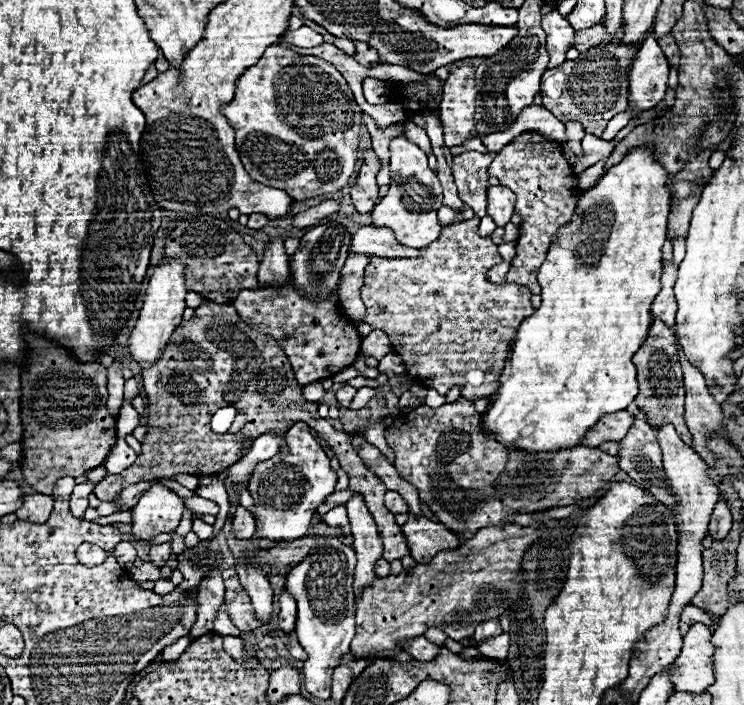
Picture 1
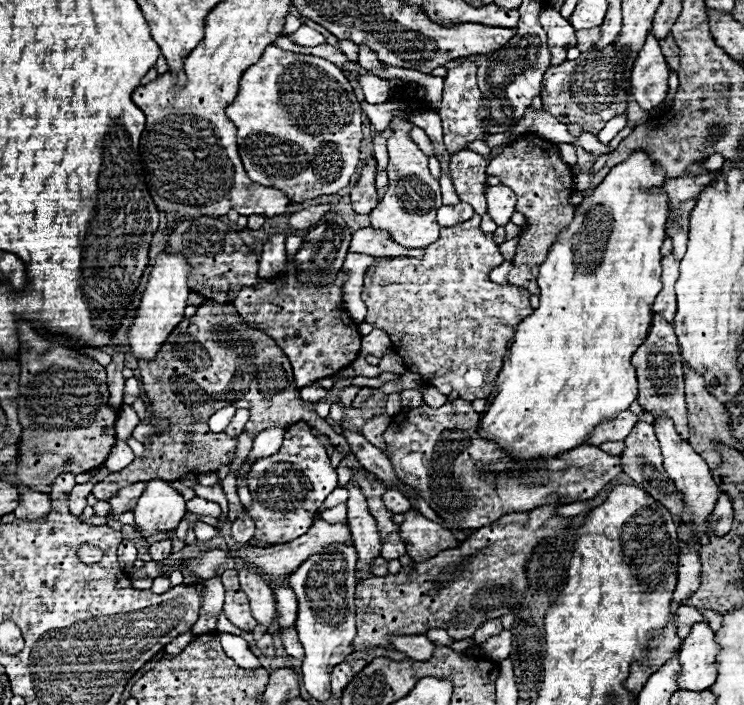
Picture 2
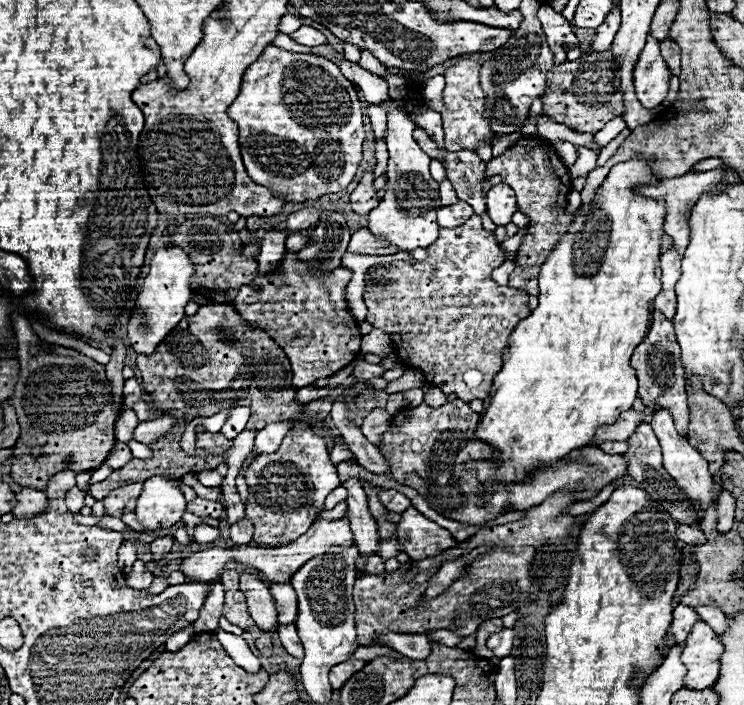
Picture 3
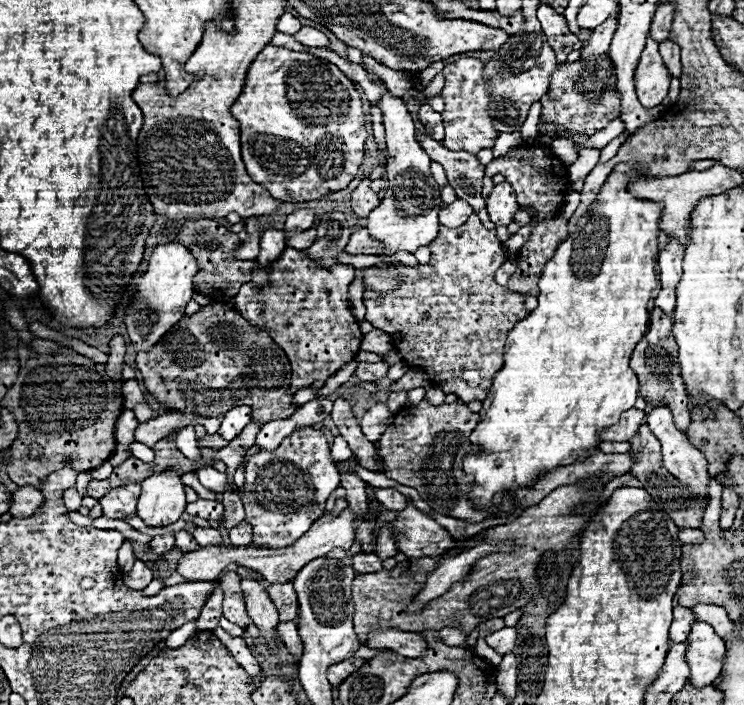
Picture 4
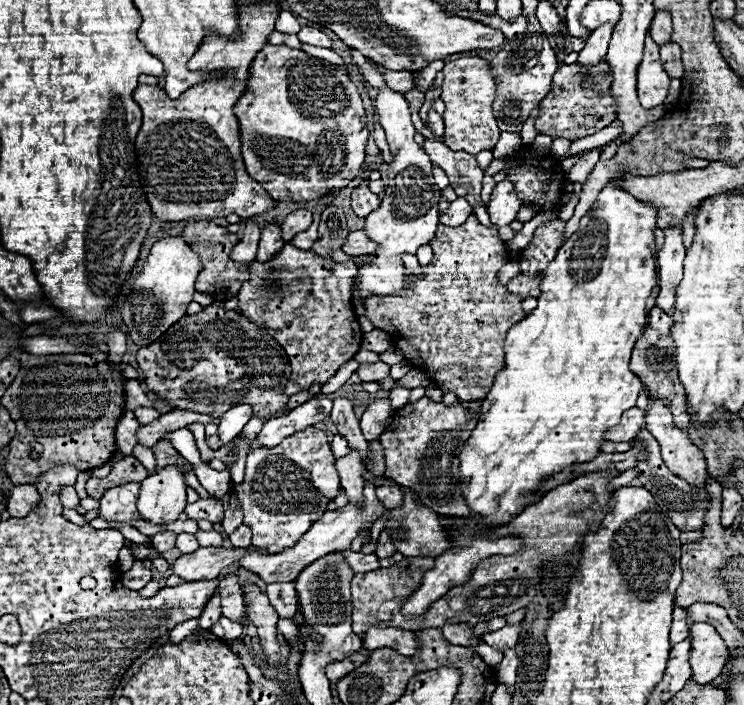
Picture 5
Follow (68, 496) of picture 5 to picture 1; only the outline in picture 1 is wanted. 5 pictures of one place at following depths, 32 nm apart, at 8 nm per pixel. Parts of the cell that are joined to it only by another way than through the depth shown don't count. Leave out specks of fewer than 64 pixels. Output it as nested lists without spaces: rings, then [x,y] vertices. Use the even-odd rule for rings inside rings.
[[[76,484],[74,492],[70,496],[70,512],[76,518],[84,518],[84,512],[88,508],[88,494],[92,492],[90,484]]]

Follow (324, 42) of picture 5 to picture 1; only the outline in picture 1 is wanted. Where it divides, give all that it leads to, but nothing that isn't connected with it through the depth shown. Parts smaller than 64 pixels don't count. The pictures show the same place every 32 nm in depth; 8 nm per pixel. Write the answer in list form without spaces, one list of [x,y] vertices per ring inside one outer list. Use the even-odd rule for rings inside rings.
[[[302,26],[298,30],[286,30],[282,34],[282,40],[292,44],[292,46],[298,46],[298,48],[312,48],[312,46],[318,46],[324,42],[322,36],[308,26]]]

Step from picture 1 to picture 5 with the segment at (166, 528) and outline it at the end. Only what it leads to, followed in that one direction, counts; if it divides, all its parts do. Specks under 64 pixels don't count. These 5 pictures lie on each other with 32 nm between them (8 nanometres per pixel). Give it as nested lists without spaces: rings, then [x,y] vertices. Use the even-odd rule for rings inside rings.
[[[166,466],[142,482],[138,498],[138,512],[142,520],[150,524],[170,524],[178,520],[184,506],[186,482],[184,472],[178,466]]]

